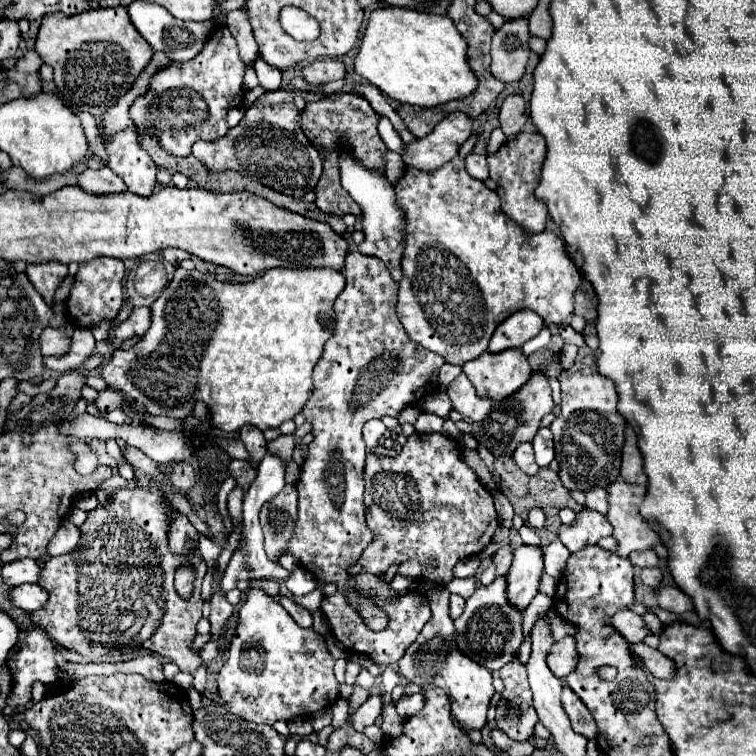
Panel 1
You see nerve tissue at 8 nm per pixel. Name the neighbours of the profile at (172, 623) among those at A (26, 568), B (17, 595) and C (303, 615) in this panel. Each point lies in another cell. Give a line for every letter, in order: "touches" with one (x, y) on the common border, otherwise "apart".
A: touches (40, 572)
B: touches (46, 601)
C: apart

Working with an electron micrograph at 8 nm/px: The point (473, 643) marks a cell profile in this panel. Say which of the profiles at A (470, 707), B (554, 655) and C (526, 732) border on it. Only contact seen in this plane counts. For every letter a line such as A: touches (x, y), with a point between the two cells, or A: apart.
A: touches (464, 653)
B: apart
C: touches (506, 664)

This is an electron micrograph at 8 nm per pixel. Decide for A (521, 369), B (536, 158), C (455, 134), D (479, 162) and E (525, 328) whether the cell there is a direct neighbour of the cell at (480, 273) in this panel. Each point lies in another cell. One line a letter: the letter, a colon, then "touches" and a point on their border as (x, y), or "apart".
A: touches (474, 359)
B: touches (514, 220)
C: touches (431, 171)
D: touches (470, 173)
E: touches (512, 315)

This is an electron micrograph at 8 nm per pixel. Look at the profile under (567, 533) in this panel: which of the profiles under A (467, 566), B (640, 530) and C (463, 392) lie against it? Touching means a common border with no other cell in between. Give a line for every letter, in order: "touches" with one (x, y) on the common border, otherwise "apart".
A: apart
B: touches (609, 523)
C: apart

